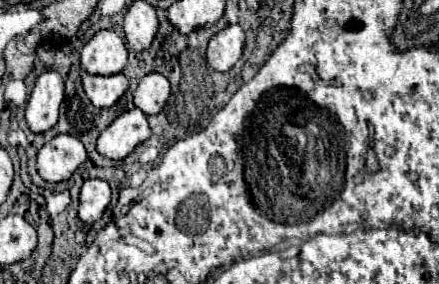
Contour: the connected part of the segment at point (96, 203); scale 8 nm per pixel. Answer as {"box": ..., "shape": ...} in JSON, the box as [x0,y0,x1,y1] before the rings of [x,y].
{"box":[79,180,111,224],"shape":[[[87,180],[79,196],[79,218],[85,224],[97,222],[111,202],[111,188],[105,180]]]}

